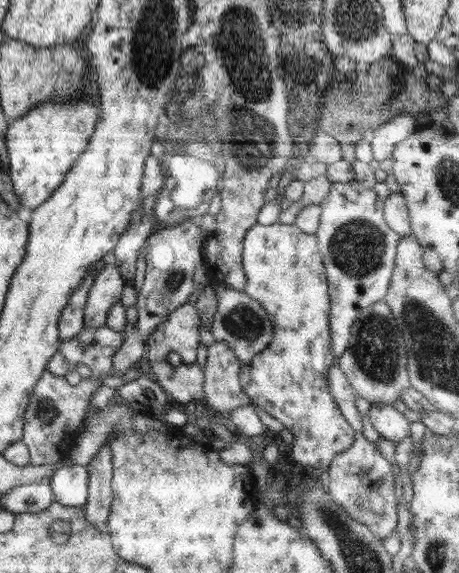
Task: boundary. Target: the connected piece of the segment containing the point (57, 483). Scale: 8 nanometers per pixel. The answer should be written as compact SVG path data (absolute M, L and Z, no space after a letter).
M62 464L49 479L54 501L70 507L82 507L88 499L88 468Z

